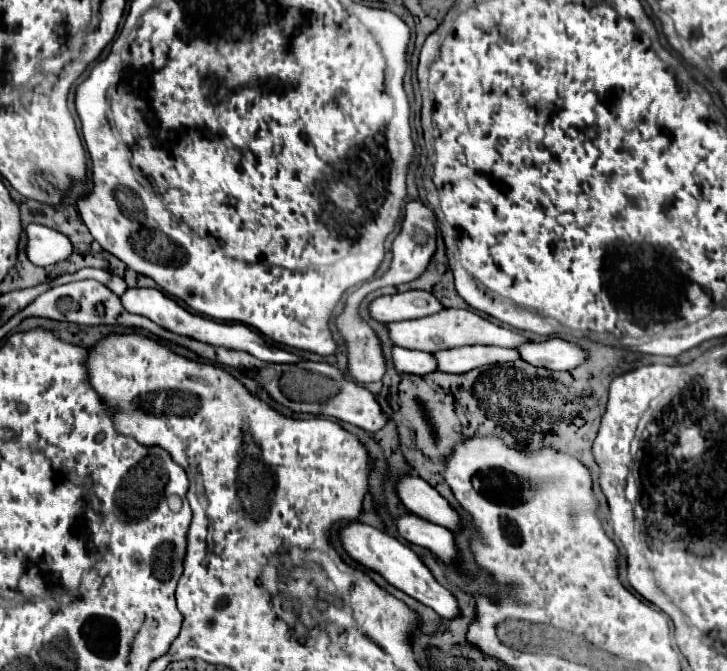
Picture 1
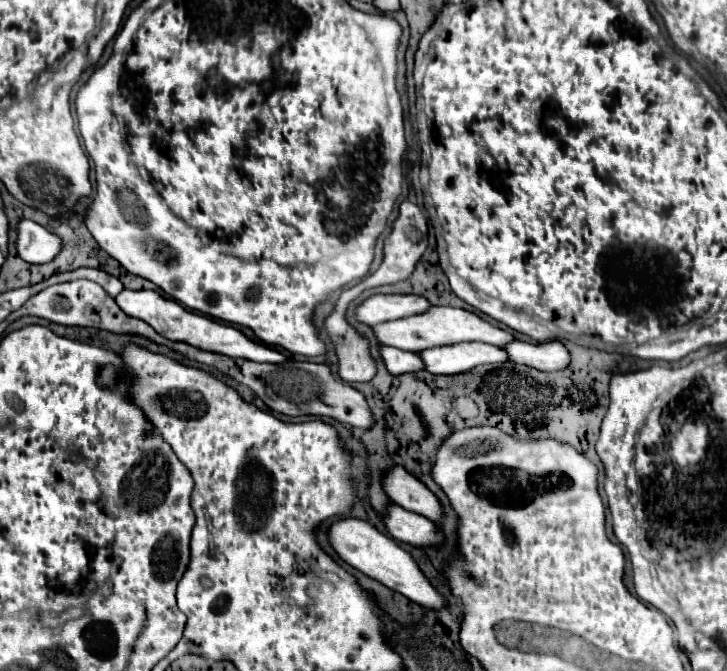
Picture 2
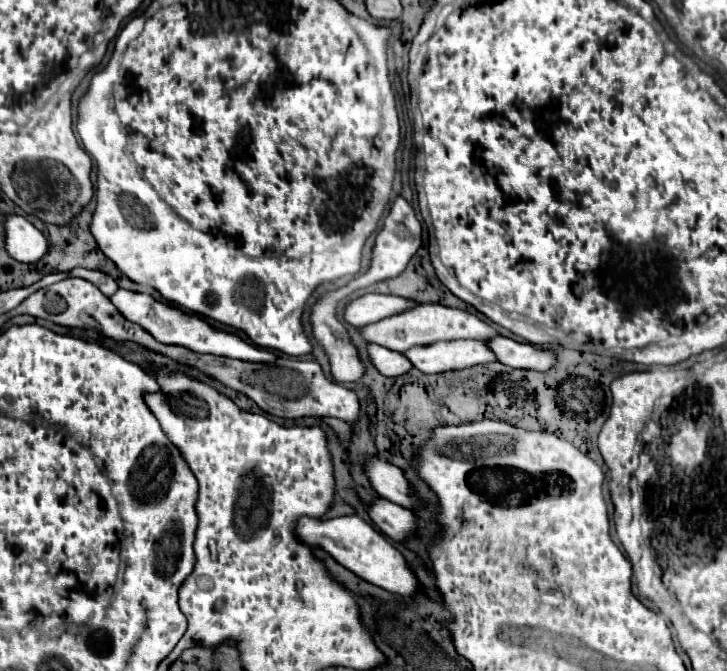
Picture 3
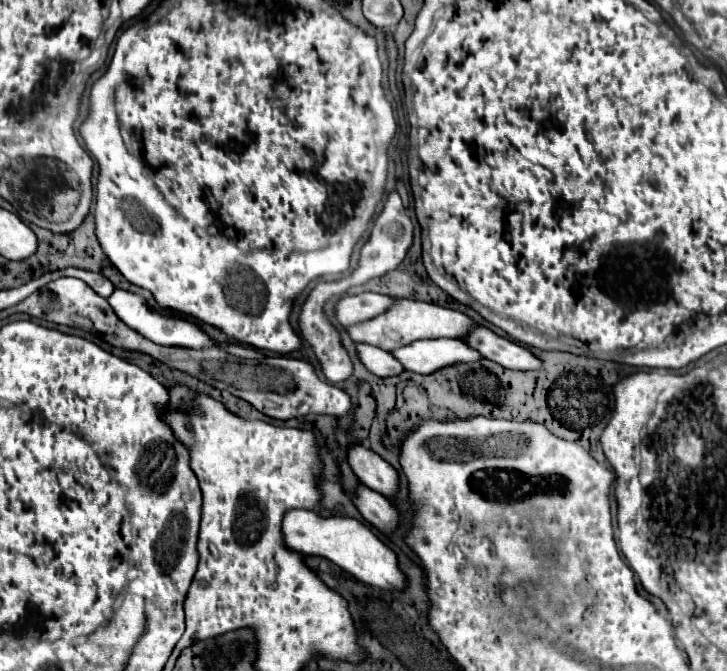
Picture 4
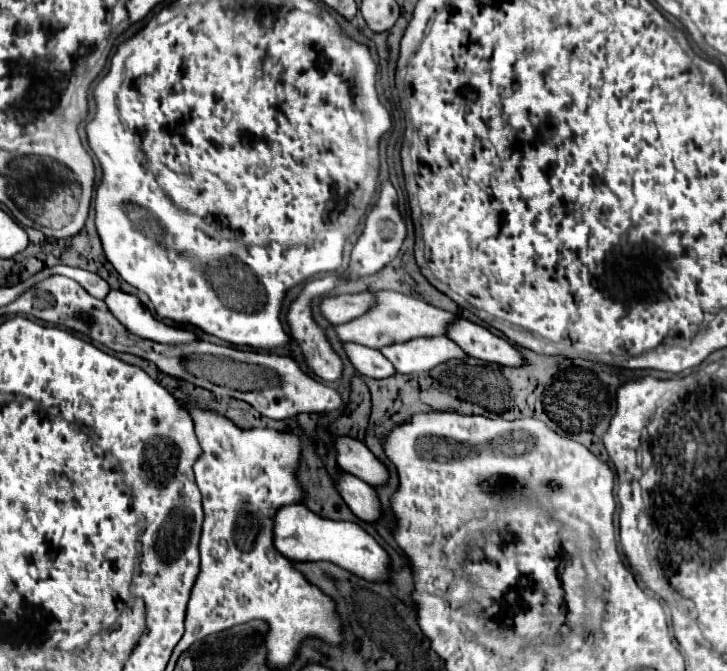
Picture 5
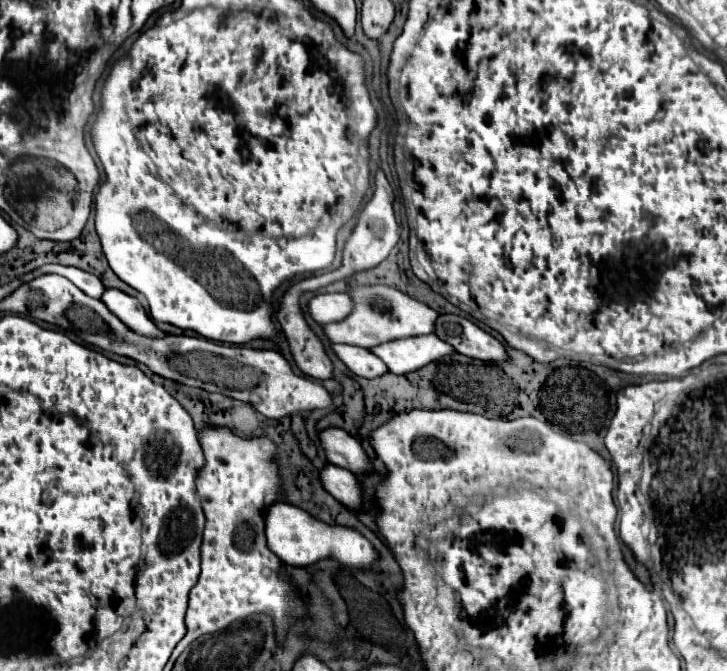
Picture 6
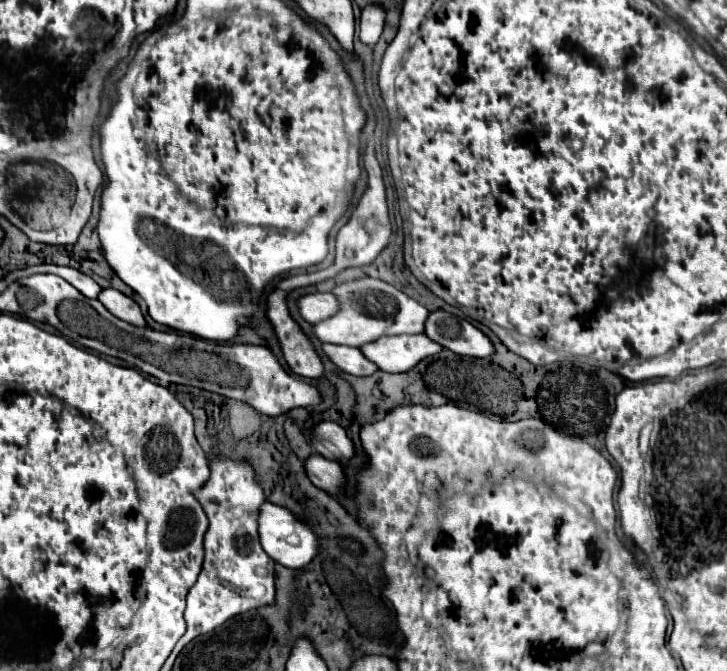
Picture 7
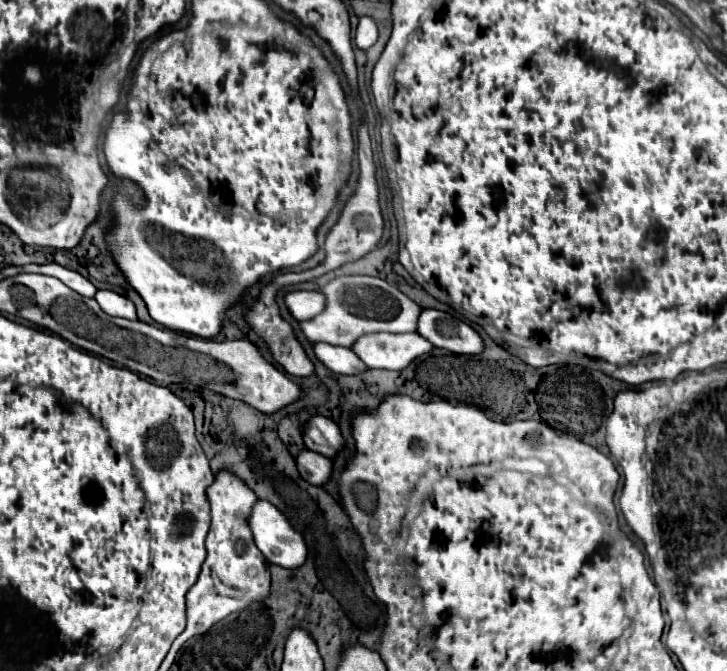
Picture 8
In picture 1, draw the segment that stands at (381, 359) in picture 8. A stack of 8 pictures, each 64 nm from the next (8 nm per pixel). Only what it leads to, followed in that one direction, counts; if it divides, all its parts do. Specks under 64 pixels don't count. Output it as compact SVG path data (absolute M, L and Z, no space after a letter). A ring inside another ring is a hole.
M464 346L464 348L450 348L434 352L438 362L438 372L446 374L464 374L472 368L484 366L484 364L504 364L518 360L518 352L512 348L500 348L500 346Z

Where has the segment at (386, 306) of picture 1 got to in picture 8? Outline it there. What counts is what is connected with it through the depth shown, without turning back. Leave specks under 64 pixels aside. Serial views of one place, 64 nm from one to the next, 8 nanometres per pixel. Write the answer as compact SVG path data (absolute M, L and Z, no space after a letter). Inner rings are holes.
M292 290L284 296L284 304L292 318L296 320L310 320L324 308L324 296L320 292L308 290Z

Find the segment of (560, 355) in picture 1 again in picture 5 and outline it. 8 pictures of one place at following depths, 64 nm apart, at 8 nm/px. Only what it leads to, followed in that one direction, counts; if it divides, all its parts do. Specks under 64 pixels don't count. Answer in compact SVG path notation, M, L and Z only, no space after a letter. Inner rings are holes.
M456 318L452 322L452 328L448 328L446 332L446 338L454 340L454 344L458 344L472 358L502 364L502 366L524 364L524 358L508 340L492 334L490 330L466 318Z

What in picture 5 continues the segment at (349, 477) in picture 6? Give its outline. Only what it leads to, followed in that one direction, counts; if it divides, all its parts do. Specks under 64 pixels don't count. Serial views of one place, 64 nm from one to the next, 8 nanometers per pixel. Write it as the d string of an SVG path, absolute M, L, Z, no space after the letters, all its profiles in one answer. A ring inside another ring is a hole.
M340 472L336 480L336 490L358 518L372 522L380 516L380 504L376 492L360 478L348 472Z

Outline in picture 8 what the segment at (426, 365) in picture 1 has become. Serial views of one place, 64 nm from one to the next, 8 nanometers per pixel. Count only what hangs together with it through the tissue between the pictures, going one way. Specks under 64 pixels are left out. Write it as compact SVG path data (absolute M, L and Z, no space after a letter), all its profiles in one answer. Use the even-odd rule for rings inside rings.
M314 344L312 350L316 358L334 374L356 374L366 370L362 360L350 348L332 346L332 344Z

